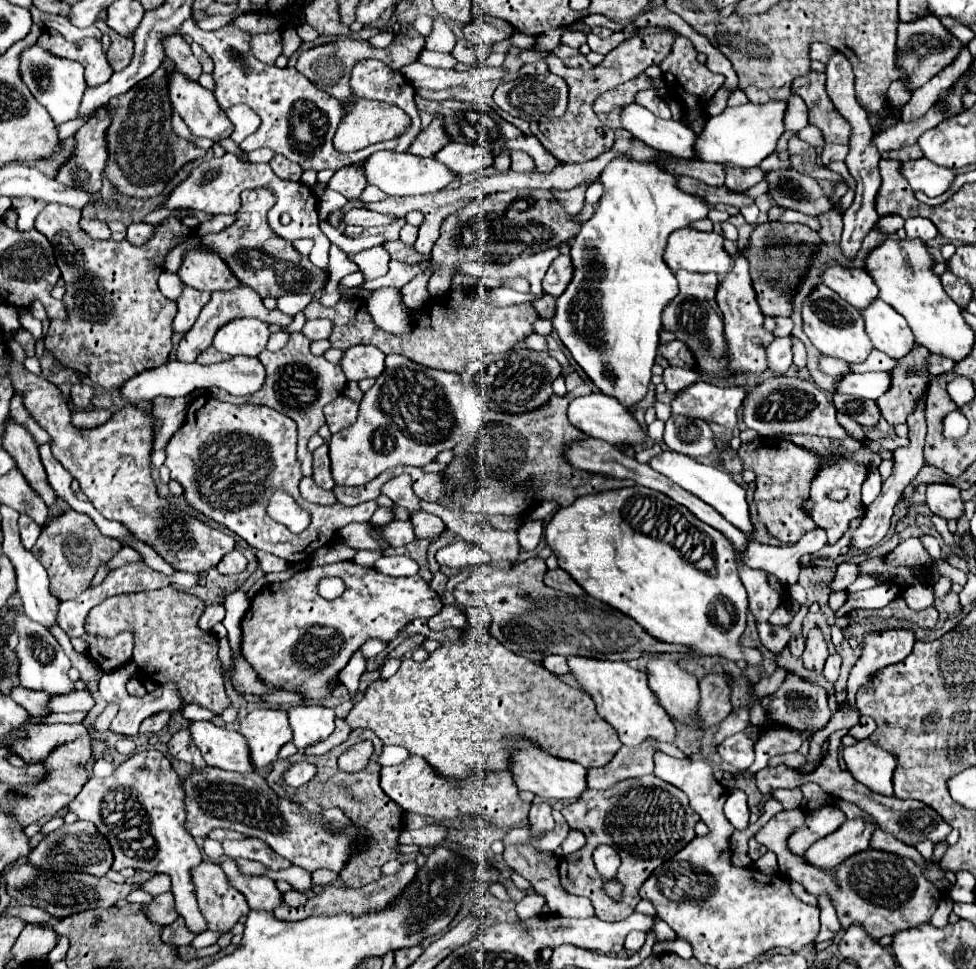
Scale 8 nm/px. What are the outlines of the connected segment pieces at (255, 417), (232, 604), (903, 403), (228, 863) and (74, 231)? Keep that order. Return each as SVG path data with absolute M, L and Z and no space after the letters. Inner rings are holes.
M212 396L194 398L184 426L166 444L164 466L170 470L170 478L180 482L184 498L194 510L226 526L252 548L266 550L274 556L292 560L294 564L332 542L342 526L350 522L368 522L376 510L374 500L352 508L340 502L332 506L306 502L298 492L302 472L296 460L296 424L288 416L266 406L236 406ZM276 488L290 494L310 512L312 522L304 532L292 534L284 524L278 524L268 516L266 506Z
M236 590L232 594L226 596L226 618L224 618L224 626L228 630L228 640L230 640L230 648L236 654L242 654L242 618L250 606L250 598L244 590Z
M914 344L912 352L896 360L896 368L890 370L890 388L876 400L888 424L896 426L906 422L906 418L916 410L930 380L928 358L930 352L924 346Z
M226 858L224 864L220 864L230 882L234 882L234 888L240 890L246 896L246 902L250 910L258 912L274 912L276 906L282 904L282 894L274 886L274 880L266 876L242 876L234 864L234 860Z
M46 204L36 216L34 228L50 240L66 280L64 304L68 320L52 320L44 340L56 360L66 368L86 374L102 388L118 388L134 374L166 364L172 346L176 302L162 296L158 276L164 270L166 250L174 248L174 238L190 234L192 228L184 228L178 218L170 216L142 248L126 240L94 242L82 232L78 210L62 204Z

